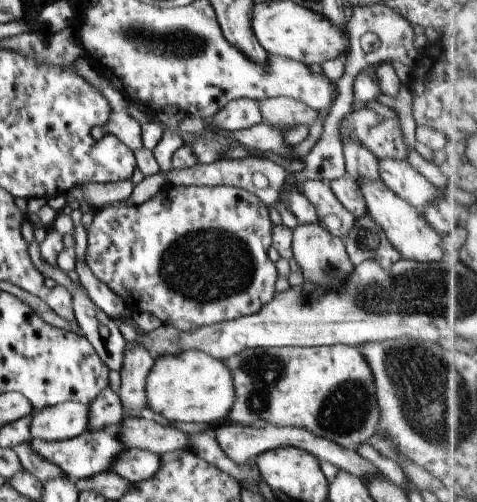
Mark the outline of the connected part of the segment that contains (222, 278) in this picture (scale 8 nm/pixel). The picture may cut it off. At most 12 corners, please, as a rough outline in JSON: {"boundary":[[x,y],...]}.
{"boundary":[[167,185],[94,209],[91,272],[181,332],[276,293],[269,208]]}

